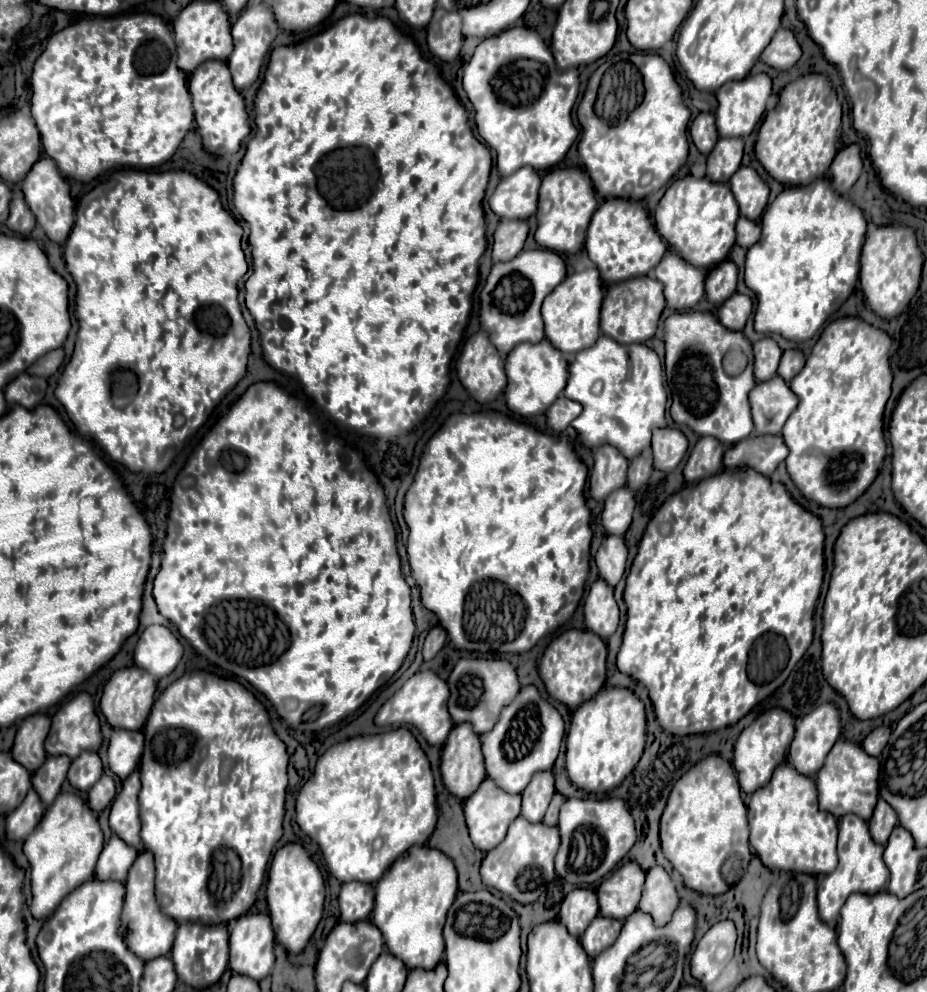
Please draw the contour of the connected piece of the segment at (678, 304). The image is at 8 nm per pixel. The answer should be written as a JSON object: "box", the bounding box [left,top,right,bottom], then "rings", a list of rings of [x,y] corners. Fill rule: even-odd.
{"box":[654,250,706,312],"rings":[[[668,250],[664,260],[656,266],[654,276],[664,284],[666,306],[670,310],[686,312],[694,308],[704,296],[706,274],[680,260],[680,256],[676,256],[672,250]]]}

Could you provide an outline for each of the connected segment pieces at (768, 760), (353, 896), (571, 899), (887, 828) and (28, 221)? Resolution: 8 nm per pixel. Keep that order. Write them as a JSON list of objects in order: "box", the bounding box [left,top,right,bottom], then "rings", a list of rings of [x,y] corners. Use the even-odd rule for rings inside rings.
[{"box":[732,708,794,794],"rings":[[[772,708],[764,712],[762,716],[756,718],[756,722],[750,728],[746,728],[740,734],[734,746],[732,764],[744,794],[752,794],[756,792],[756,788],[762,788],[764,784],[768,784],[768,780],[772,778],[772,772],[786,762],[786,752],[788,752],[788,744],[792,742],[792,736],[794,736],[794,716],[782,708]]]},{"box":[338,882,374,922],"rings":[[[364,882],[342,884],[338,904],[342,922],[368,920],[374,906],[374,884],[364,884]]]},{"box":[560,888,598,938],"rings":[[[586,888],[572,890],[564,898],[562,908],[560,908],[560,922],[576,938],[582,938],[588,924],[596,916],[598,916],[598,898],[596,898],[596,892],[590,888],[588,890]]]},{"box":[868,800,898,844],"rings":[[[878,800],[876,804],[876,810],[874,810],[874,816],[872,820],[868,822],[870,826],[870,836],[874,842],[878,844],[886,844],[888,842],[888,836],[892,834],[892,828],[898,824],[898,816],[894,812],[894,808],[886,802],[886,800]]]},{"box":[6,188,36,234],"rings":[[[20,188],[14,190],[12,204],[10,204],[10,216],[6,220],[6,226],[16,234],[30,234],[36,226],[36,218],[32,216],[30,208],[24,202],[24,194]]]}]

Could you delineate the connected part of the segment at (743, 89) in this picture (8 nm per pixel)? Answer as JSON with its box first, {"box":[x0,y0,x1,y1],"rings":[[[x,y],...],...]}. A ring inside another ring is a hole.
{"box":[716,74,772,138],"rings":[[[758,74],[752,78],[744,78],[740,82],[728,82],[724,88],[718,90],[718,108],[716,108],[716,126],[720,132],[720,138],[744,138],[752,134],[756,124],[760,122],[768,98],[772,94],[772,82],[766,74]]]}

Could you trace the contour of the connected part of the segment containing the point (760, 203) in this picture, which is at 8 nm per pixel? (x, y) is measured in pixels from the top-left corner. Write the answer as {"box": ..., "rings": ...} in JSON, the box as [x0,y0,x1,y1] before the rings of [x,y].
{"box":[730,166,768,220],"rings":[[[742,166],[730,178],[730,188],[740,206],[740,214],[748,220],[760,220],[768,206],[768,186],[760,180],[756,170]]]}

